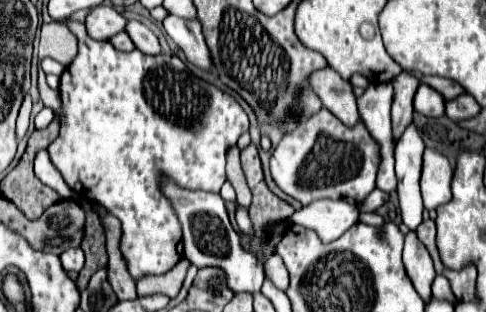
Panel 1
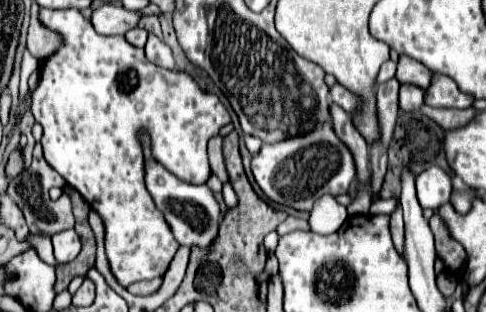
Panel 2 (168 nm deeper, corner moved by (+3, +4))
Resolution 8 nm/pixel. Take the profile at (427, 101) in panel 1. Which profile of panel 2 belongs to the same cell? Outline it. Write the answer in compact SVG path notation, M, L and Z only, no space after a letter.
M401 85L399 87L399 109L415 111L423 105L423 91L415 85Z

